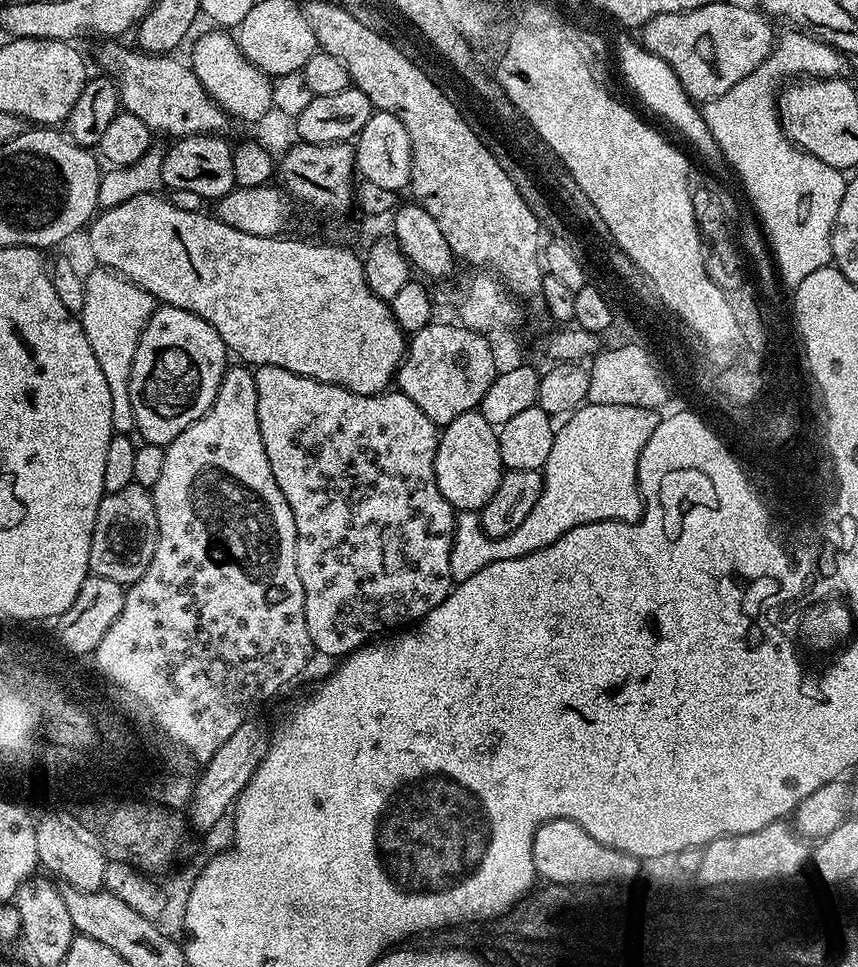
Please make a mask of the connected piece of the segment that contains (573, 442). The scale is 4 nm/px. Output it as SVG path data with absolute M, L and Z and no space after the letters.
M589 402L581 404L565 419L564 425L556 428L554 446L550 446L550 458L543 466L544 489L542 498L534 505L534 510L526 514L522 526L510 530L505 536L487 536L480 525L479 512L456 512L456 529L452 535L450 550L450 574L453 581L459 582L478 574L494 562L510 558L522 558L534 554L562 538L570 530L583 524L593 524L603 520L620 520L624 524L635 524L644 515L644 502L640 499L640 455L654 434L658 416L651 408L639 408L628 405L594 405Z

